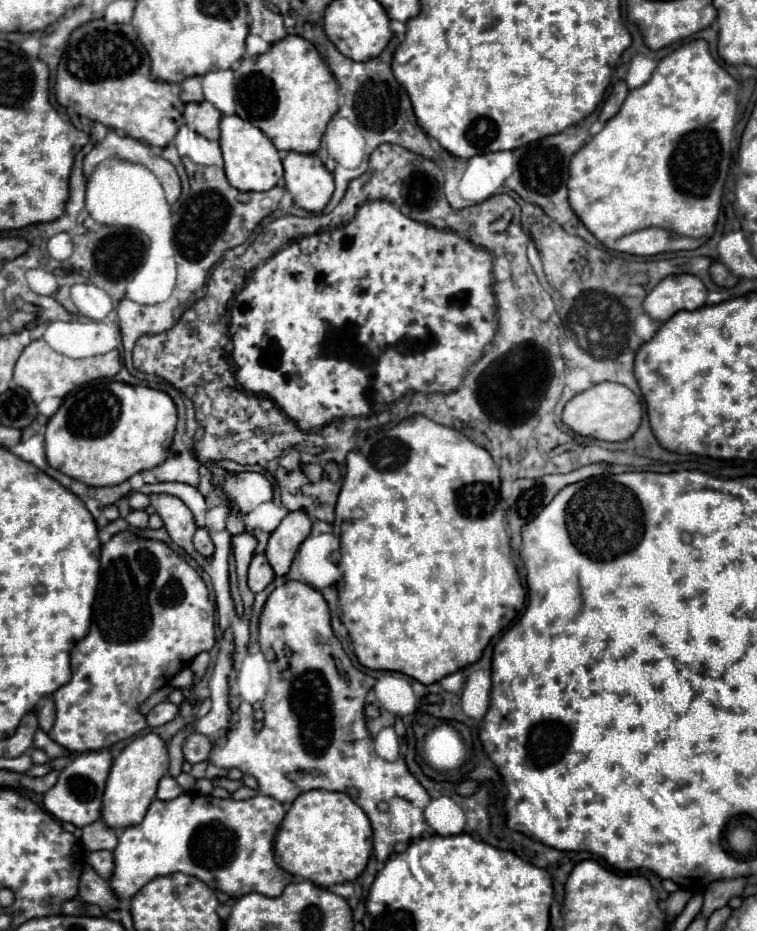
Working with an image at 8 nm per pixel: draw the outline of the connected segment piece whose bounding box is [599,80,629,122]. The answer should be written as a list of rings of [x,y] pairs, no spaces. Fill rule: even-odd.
[[[619,80],[619,82],[617,82],[613,88],[611,88],[611,94],[607,96],[607,100],[605,100],[603,108],[601,108],[599,120],[601,120],[601,122],[607,122],[609,118],[613,118],[613,116],[619,112],[621,104],[625,102],[627,94],[629,94],[629,88],[627,88],[625,80]]]

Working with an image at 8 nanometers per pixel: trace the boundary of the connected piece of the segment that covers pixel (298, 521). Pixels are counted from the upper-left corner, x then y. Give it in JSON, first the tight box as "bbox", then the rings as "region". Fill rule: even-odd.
{"bbox":[265,510,311,576],"region":[[[303,510],[289,512],[281,524],[275,528],[275,532],[269,536],[265,556],[275,572],[275,576],[285,576],[289,572],[289,566],[301,546],[301,542],[311,532],[311,520]]]}

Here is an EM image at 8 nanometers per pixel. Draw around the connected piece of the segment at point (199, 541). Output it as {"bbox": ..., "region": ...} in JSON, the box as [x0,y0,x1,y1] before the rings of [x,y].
{"bbox":[193,528,213,558],"region":[[[199,528],[199,530],[195,532],[195,536],[193,536],[193,546],[195,546],[195,550],[197,550],[201,556],[205,556],[205,558],[213,556],[213,542],[211,542],[207,530]]]}

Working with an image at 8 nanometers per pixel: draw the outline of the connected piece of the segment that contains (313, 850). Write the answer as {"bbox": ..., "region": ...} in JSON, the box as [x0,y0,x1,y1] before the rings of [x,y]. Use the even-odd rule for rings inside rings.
{"bbox":[275,792,373,888],"region":[[[303,792],[287,810],[277,838],[275,862],[289,874],[301,876],[321,888],[355,882],[373,852],[371,824],[367,814],[341,792]]]}

